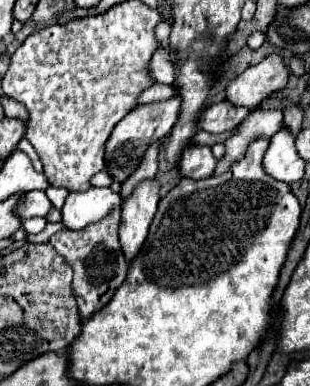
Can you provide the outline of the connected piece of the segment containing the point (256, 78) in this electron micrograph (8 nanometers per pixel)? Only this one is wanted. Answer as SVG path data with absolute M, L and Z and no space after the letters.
M270 55L262 63L248 67L226 87L226 99L234 105L254 109L262 99L278 93L288 83L288 67L280 55Z

